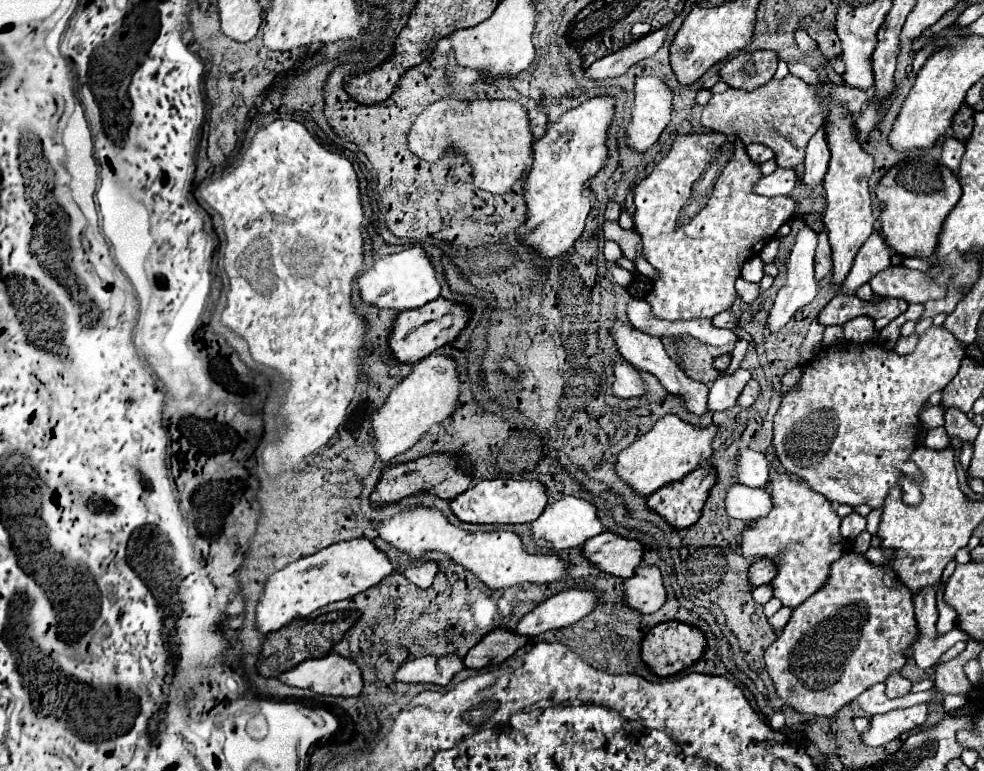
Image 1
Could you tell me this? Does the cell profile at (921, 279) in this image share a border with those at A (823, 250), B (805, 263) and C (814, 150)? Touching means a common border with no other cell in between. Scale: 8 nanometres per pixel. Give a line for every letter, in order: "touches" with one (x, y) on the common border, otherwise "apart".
A: apart
B: apart
C: apart

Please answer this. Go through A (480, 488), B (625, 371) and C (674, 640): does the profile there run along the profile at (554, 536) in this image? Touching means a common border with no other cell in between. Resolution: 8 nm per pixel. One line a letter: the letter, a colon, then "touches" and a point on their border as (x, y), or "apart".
A: touches (539, 515)
B: apart
C: apart

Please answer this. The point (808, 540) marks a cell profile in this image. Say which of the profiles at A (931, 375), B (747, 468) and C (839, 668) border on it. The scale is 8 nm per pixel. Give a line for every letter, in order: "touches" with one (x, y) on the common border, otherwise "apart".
A: touches (806, 483)
B: touches (770, 477)
C: touches (824, 582)

